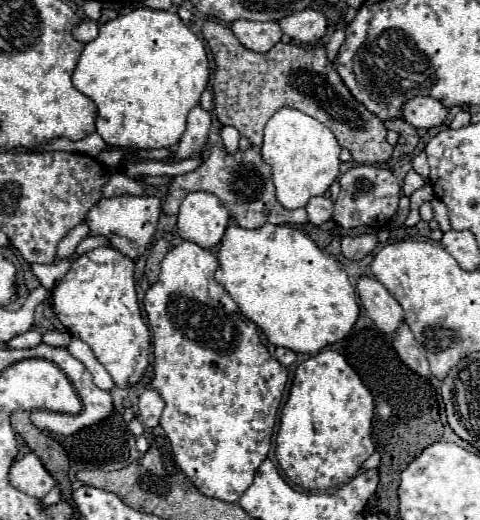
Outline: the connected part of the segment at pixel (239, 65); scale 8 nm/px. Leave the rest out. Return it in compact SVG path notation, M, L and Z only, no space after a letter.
M206 21L202 27L202 35L210 45L210 51L214 55L216 71L214 71L214 81L212 81L212 91L214 91L214 115L220 119L222 125L232 125L240 131L240 135L246 135L252 145L262 145L262 131L266 121L280 109L280 107L294 107L320 123L324 123L338 139L340 147L348 149L354 157L356 163L366 163L366 165L382 165L392 157L394 147L386 141L386 127L384 123L372 115L362 103L358 103L340 75L336 73L334 65L326 59L324 47L302 47L302 45L284 45L278 43L274 45L268 53L252 53L240 45L240 41L234 37L228 25L220 21Z

